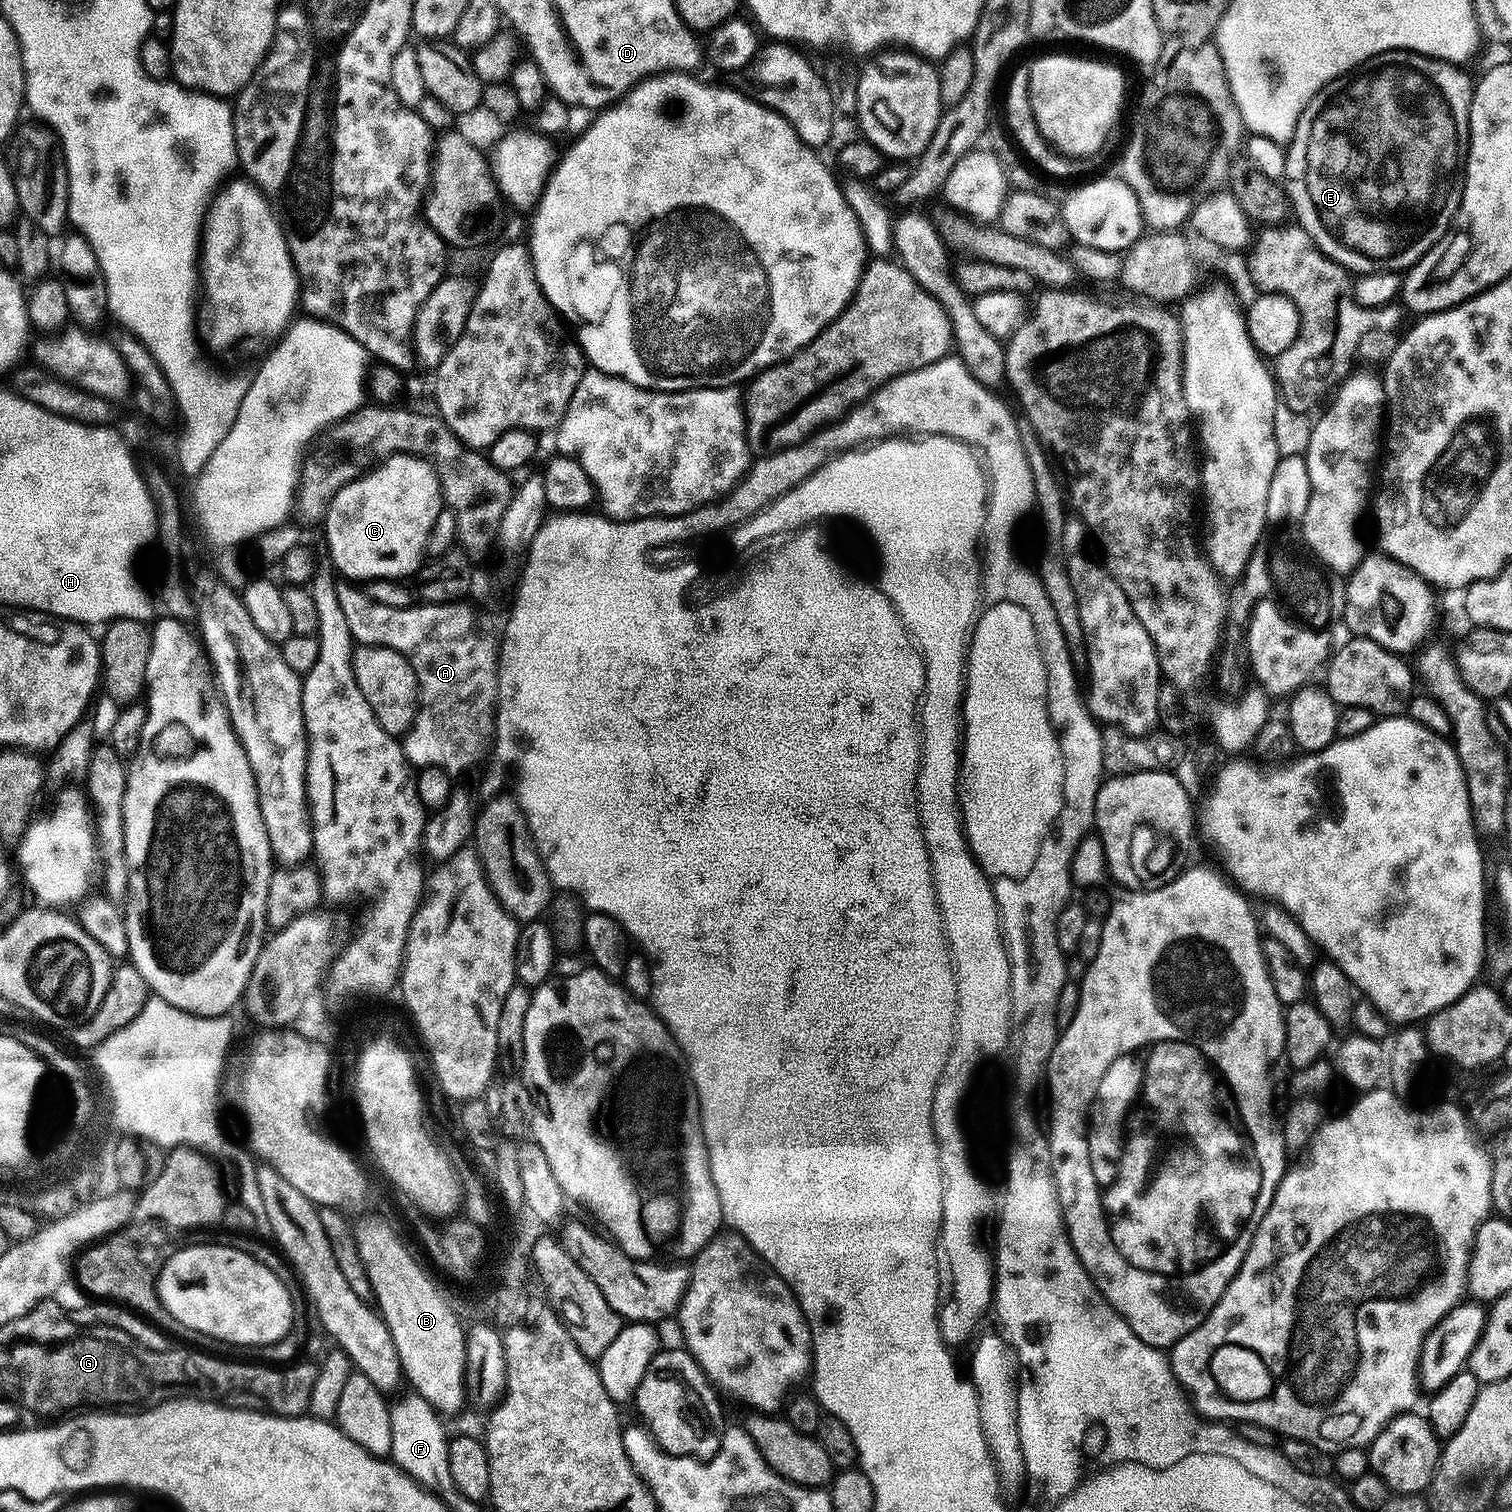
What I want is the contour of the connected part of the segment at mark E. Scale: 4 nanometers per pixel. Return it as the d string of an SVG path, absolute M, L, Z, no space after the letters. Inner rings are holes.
M1383 52L1369 60L1364 71L1357 76L1339 76L1336 80L1330 81L1325 88L1318 90L1314 98L1310 98L1306 110L1302 110L1298 118L1295 136L1286 145L1288 157L1282 187L1287 193L1295 219L1300 219L1297 220L1299 227L1306 229L1310 238L1314 238L1316 244L1331 260L1335 260L1352 274L1399 273L1401 269L1407 270L1417 264L1444 237L1460 209L1464 177L1458 174L1458 170L1468 166L1468 115L1472 105L1474 80L1464 73L1463 67L1448 64L1445 60L1435 60L1433 56L1423 56L1417 52Z

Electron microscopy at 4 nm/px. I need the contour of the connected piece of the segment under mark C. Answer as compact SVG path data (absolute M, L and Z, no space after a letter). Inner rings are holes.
M392 456L389 460L383 460L371 472L365 472L354 482L342 486L338 494L334 494L327 514L322 518L324 536L328 539L327 555L333 569L352 582L415 577L426 560L430 530L434 530L438 514L445 508L440 480L431 463L423 456Z

